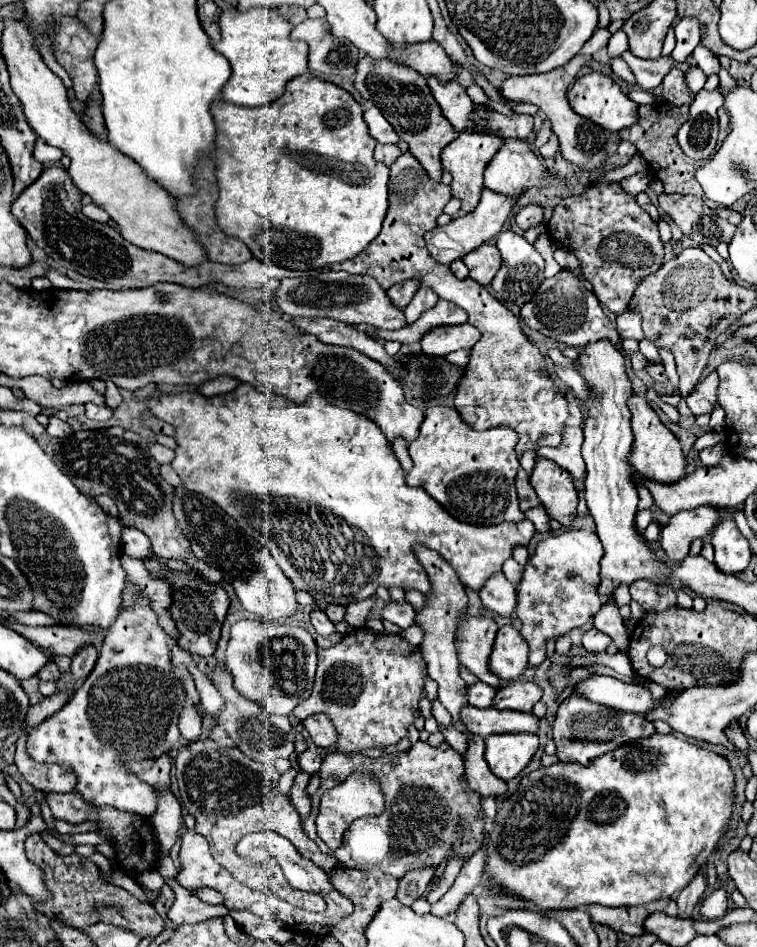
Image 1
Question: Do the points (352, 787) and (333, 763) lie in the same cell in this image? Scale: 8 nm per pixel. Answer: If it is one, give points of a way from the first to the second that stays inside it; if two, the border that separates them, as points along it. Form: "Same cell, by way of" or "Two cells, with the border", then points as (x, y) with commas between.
Two cells, with the border (317, 829), (315, 822), (319, 813), (319, 804), (324, 793), (343, 783), (349, 776), (356, 773), (372, 776), (379, 781), (385, 805), (382, 814)

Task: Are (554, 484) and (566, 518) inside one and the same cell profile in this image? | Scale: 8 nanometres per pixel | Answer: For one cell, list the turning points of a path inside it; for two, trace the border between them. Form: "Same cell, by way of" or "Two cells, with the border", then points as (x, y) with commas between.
Same cell, by way of (562, 519)

